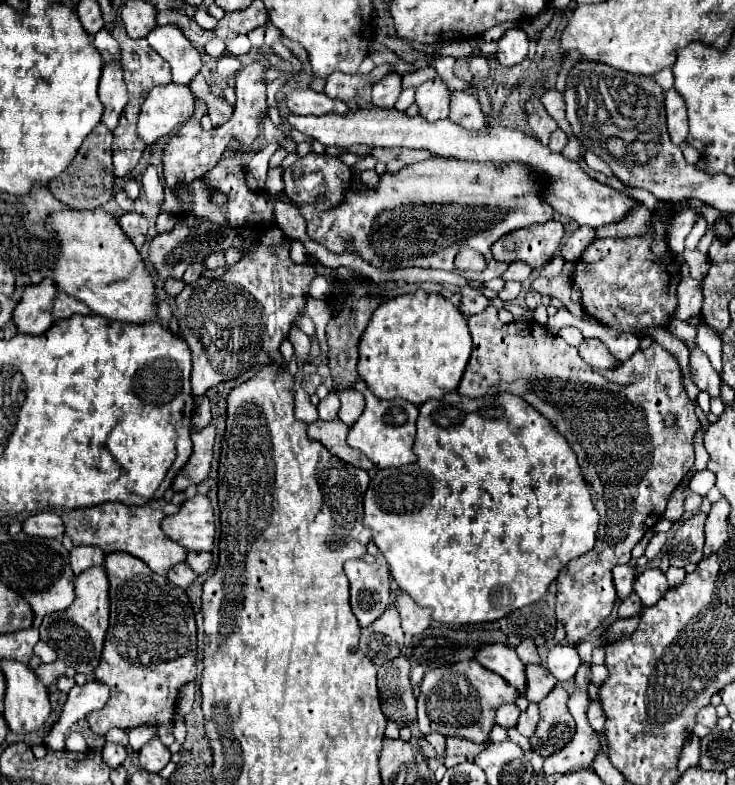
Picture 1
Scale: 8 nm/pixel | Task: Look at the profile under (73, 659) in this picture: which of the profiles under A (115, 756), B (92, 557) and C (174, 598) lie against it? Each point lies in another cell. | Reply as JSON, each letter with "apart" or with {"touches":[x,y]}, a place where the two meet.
{"A":"apart","B":{"touches":[88,568]},"C":{"touches":[108,619]}}

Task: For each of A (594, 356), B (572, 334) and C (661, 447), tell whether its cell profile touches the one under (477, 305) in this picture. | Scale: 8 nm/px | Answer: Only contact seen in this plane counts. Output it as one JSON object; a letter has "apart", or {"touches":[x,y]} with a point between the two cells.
{"A":"apart","B":"apart","C":{"touches":[480,313]}}

